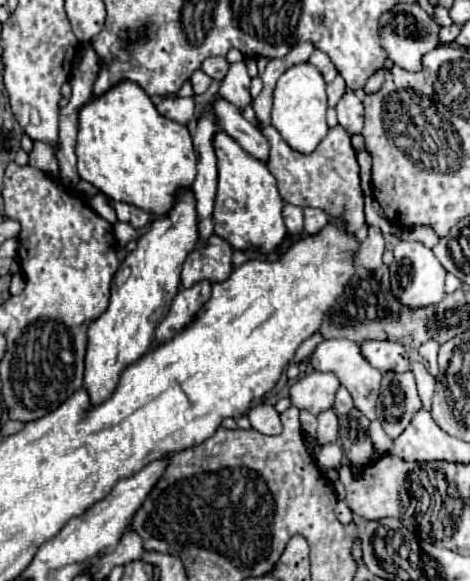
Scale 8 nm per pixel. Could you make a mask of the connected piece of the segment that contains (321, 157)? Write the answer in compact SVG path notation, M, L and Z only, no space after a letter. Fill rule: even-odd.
M311 42L297 44L287 56L269 60L265 72L261 74L263 89L261 94L253 100L253 110L255 110L257 122L259 122L257 128L263 132L263 136L267 138L267 142L271 146L267 168L277 178L279 194L285 202L295 204L295 206L321 208L333 218L343 216L347 220L349 232L357 232L365 224L365 214L363 214L363 192L361 192L361 180L359 180L359 164L357 164L357 154L351 146L349 132L337 124L337 126L329 128L329 134L319 142L319 146L311 154L301 154L301 152L293 150L269 122L269 100L271 100L269 84L275 84L281 74L287 68L291 68L293 64L305 62L311 56L311 52L313 52Z

